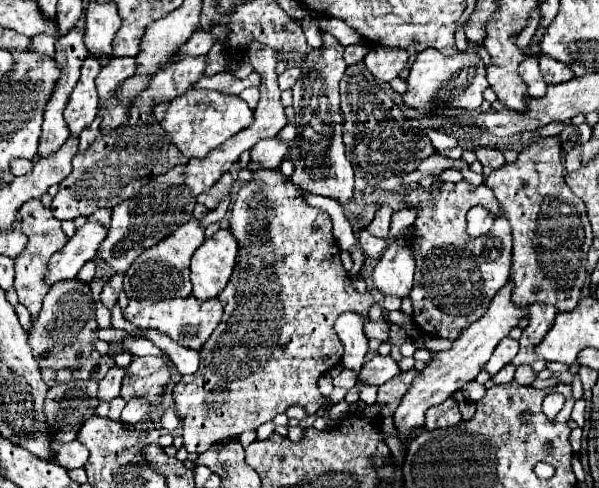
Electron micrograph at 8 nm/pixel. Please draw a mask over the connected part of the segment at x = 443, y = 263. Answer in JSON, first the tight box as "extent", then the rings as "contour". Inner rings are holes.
{"extent":[406,180,512,340],"contour":[[[460,180],[456,184],[440,182],[440,194],[436,198],[430,196],[430,188],[410,188],[406,192],[406,208],[418,210],[418,216],[414,220],[414,236],[410,238],[410,250],[416,260],[416,274],[414,274],[414,288],[410,294],[412,306],[414,306],[414,324],[420,332],[454,340],[462,328],[470,326],[472,322],[480,320],[484,312],[488,310],[490,300],[496,296],[496,292],[508,282],[510,266],[512,266],[512,232],[506,216],[498,208],[498,200],[494,192],[482,184],[472,186],[466,180]],[[472,206],[484,206],[494,216],[494,226],[486,236],[470,238],[466,232],[466,212]]]}

